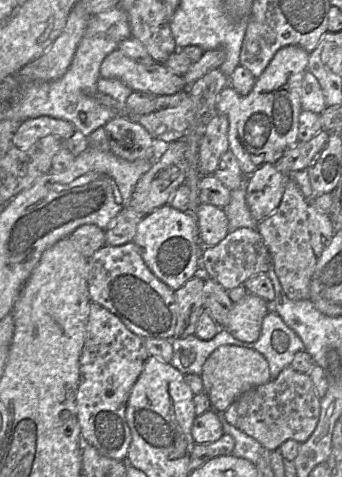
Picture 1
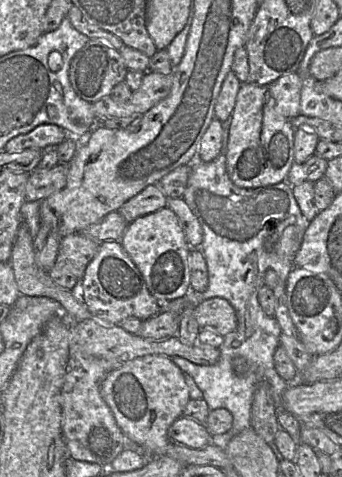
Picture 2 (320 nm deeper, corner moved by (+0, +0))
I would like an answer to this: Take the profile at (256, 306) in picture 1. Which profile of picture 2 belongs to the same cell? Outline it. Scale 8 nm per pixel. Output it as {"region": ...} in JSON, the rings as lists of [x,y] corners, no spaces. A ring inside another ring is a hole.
{"region":[[[220,297],[202,301],[195,309],[195,318],[201,329],[210,329],[223,337],[234,332],[238,325],[235,310]]]}

